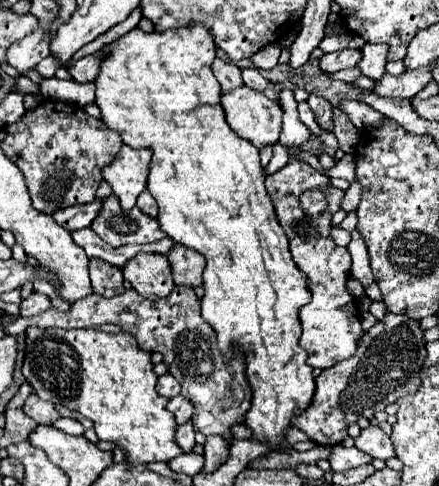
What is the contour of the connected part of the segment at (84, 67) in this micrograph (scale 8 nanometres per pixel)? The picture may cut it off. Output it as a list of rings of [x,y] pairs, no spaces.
[[[96,52],[96,54],[90,54],[90,56],[84,56],[80,58],[78,62],[74,62],[68,72],[70,72],[70,78],[74,82],[92,82],[92,78],[96,78],[98,74],[98,66],[102,62],[102,52]]]

